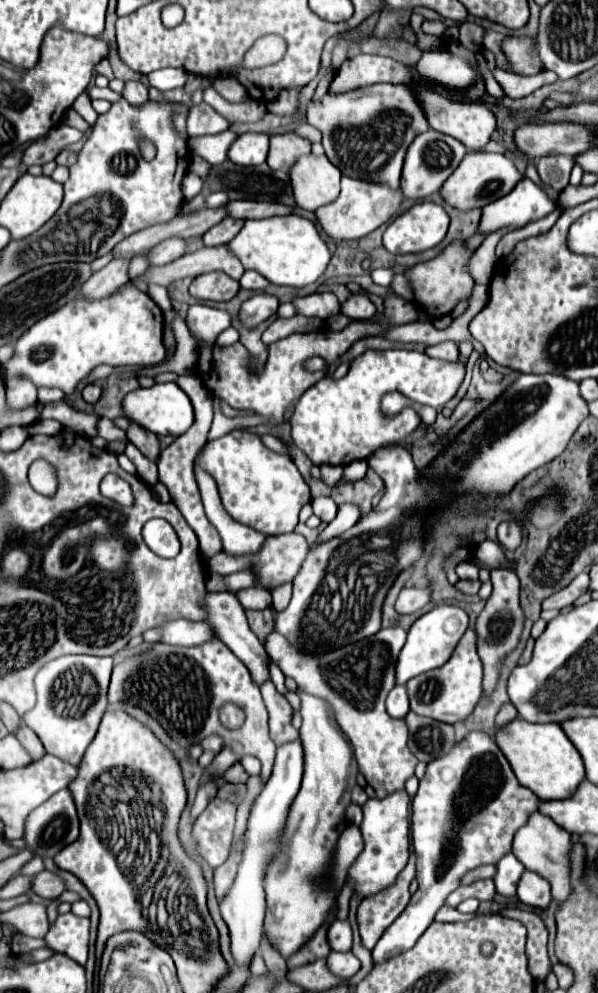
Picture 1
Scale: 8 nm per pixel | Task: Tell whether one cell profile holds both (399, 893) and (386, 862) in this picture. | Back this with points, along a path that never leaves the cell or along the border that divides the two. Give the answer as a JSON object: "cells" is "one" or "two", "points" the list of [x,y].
{"cells":"two","points":[[362,901],[393,886],[397,882],[402,870],[406,867],[411,854]]}

